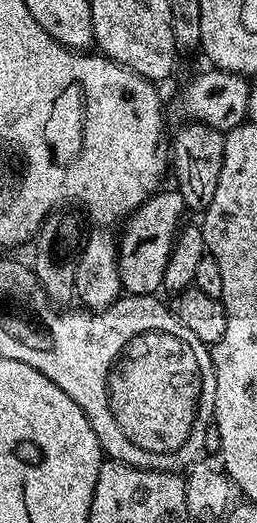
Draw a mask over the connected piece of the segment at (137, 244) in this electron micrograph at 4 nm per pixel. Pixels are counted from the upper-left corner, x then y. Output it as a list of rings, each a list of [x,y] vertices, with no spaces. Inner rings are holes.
[[[159,190],[141,203],[134,214],[125,220],[126,232],[120,235],[118,244],[118,276],[127,295],[154,295],[163,286],[165,267],[174,248],[175,238],[183,226],[182,214],[188,208],[184,197],[176,190]]]

